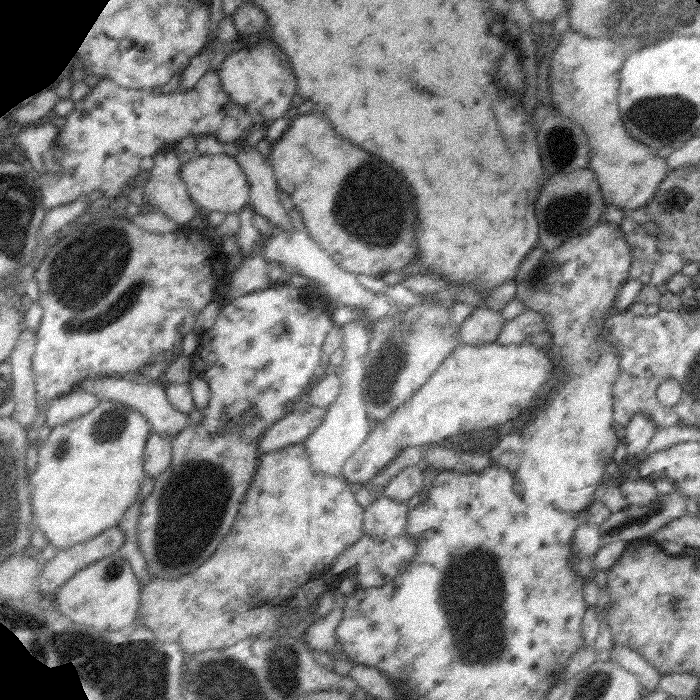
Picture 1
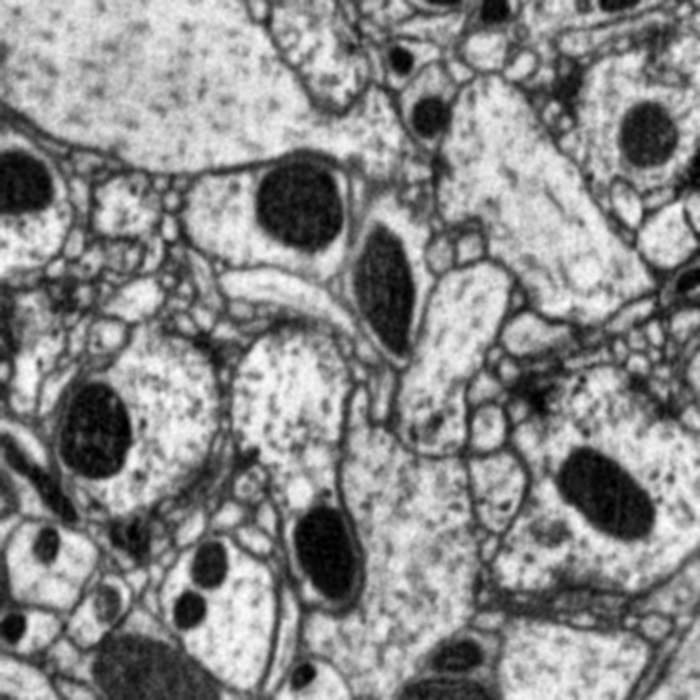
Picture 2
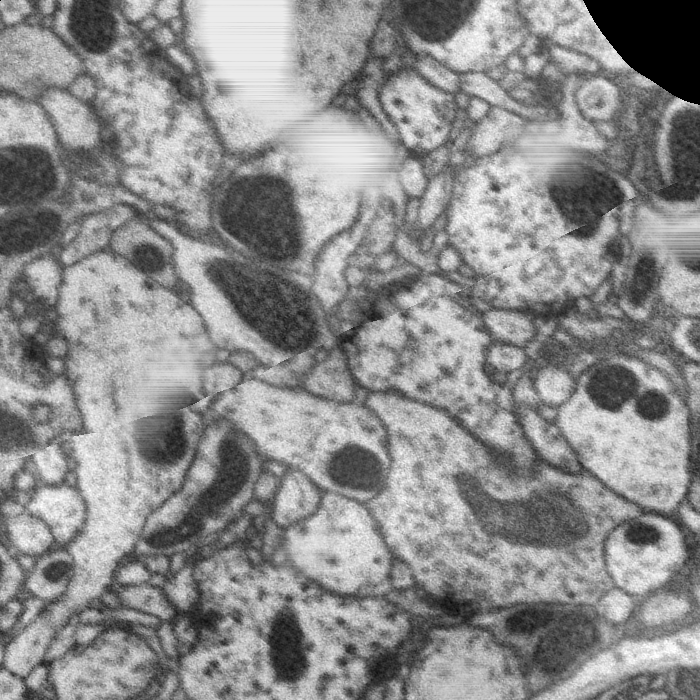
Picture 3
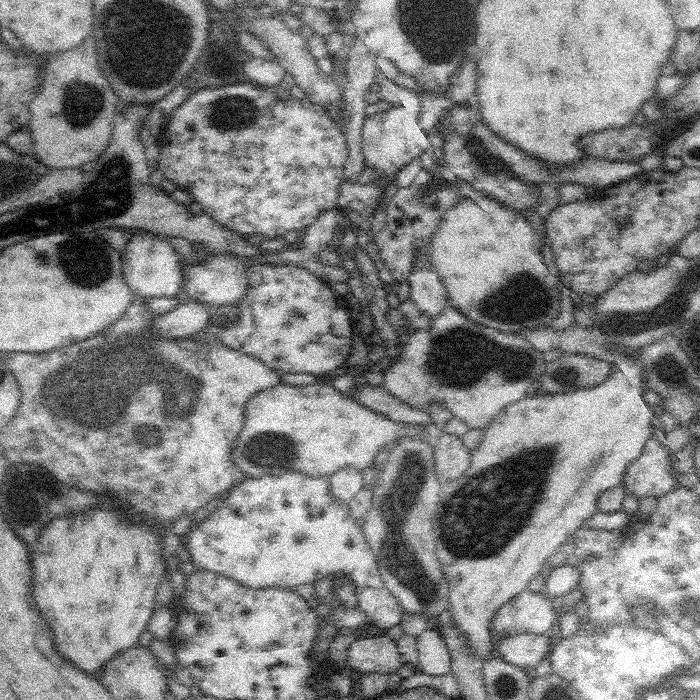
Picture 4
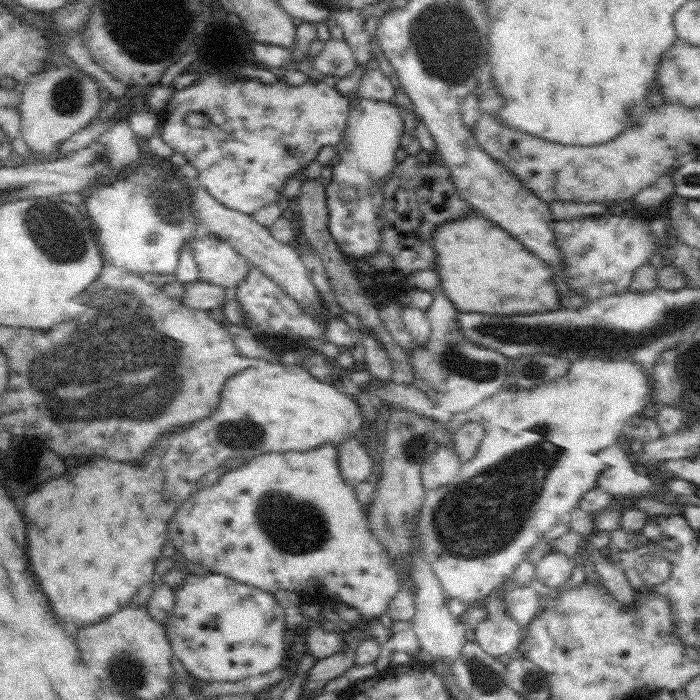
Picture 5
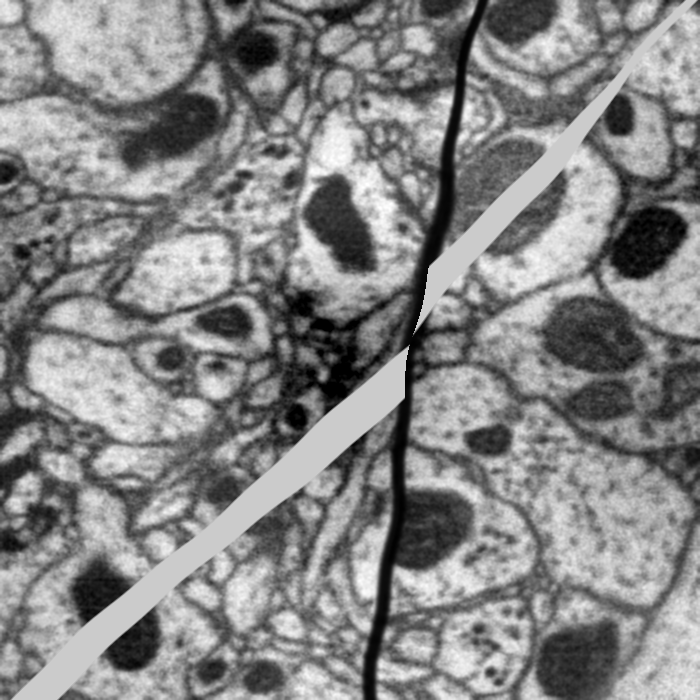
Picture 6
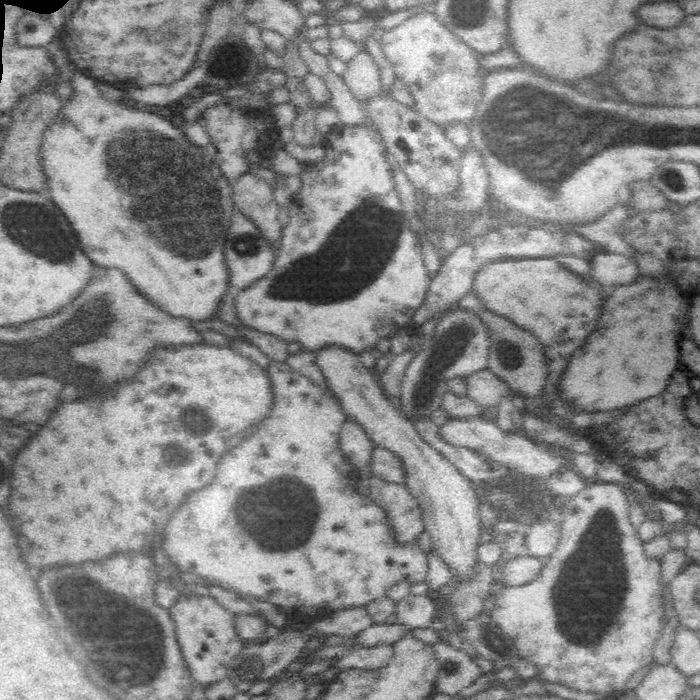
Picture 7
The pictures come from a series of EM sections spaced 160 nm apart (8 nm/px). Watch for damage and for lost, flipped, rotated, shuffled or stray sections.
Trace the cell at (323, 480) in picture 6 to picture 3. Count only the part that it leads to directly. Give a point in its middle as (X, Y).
(218, 381)

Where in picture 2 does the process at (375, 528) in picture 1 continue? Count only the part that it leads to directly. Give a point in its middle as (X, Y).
(489, 431)

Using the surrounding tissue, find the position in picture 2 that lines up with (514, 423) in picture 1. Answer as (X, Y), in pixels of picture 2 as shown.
(532, 297)

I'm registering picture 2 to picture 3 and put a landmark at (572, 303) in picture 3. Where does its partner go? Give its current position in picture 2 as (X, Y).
(162, 496)

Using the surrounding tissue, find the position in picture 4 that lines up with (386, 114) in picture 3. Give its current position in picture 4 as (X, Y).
(429, 123)

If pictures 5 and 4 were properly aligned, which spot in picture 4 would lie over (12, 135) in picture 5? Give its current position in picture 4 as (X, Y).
(18, 166)

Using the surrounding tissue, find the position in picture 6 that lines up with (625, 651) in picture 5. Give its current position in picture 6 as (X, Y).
(106, 660)

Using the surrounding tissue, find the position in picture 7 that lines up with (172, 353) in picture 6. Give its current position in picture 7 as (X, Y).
(526, 363)

